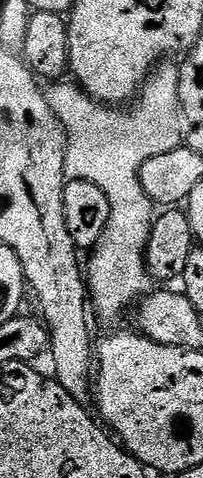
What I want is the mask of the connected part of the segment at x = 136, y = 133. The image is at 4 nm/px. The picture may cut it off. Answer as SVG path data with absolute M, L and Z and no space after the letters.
M161 63L127 106L102 104L86 95L79 84L64 83L53 83L46 95L50 110L54 110L66 134L65 177L94 182L110 202L110 222L106 222L102 238L91 249L92 257L86 260L86 287L94 312L96 308L102 319L116 320L120 312L131 309L150 288L144 251L152 229L154 205L140 185L140 168L150 158L170 154L170 150L185 143L178 94L180 74L175 63Z

